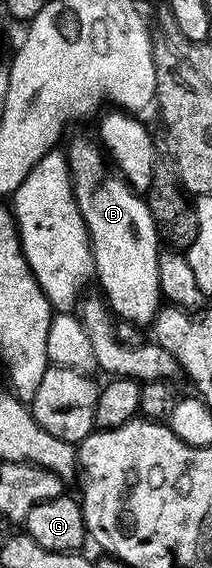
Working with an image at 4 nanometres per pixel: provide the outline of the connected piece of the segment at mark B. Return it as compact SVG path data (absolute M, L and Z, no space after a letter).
M80 135L70 139L67 140L66 158L72 171L72 192L92 242L95 282L100 282L99 290L113 316L137 325L151 324L162 306L158 285L162 240L156 231L154 217L150 217L145 196L137 193L113 170L95 138Z

